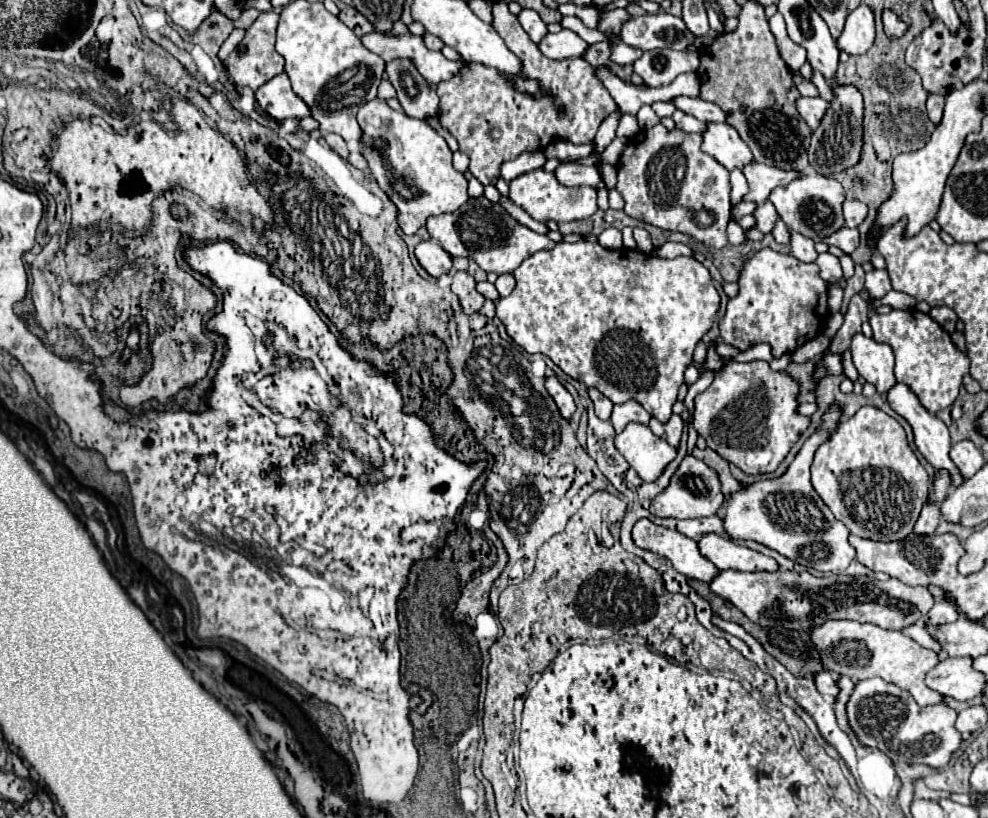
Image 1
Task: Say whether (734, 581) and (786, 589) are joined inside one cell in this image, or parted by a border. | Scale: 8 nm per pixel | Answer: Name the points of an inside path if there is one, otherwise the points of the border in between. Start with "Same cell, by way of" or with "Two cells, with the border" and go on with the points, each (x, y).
Same cell, by way of (770, 599), (782, 588)

